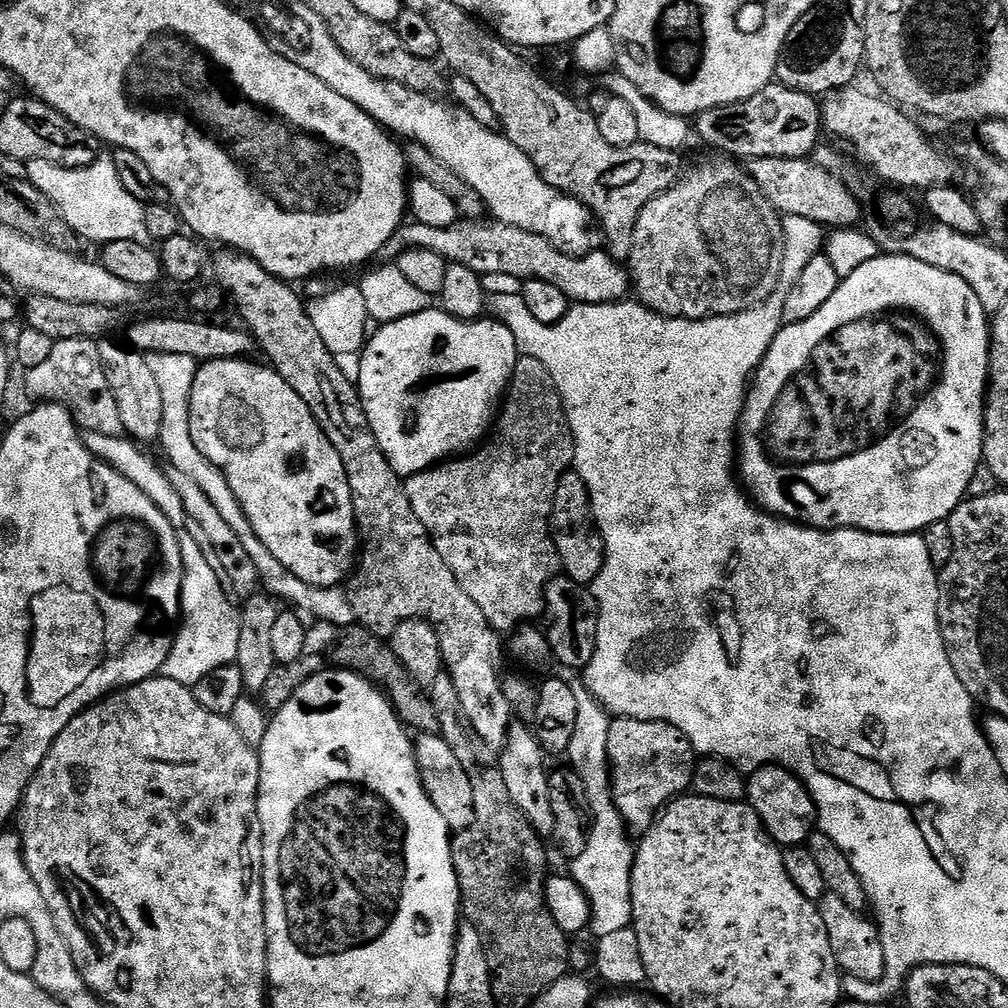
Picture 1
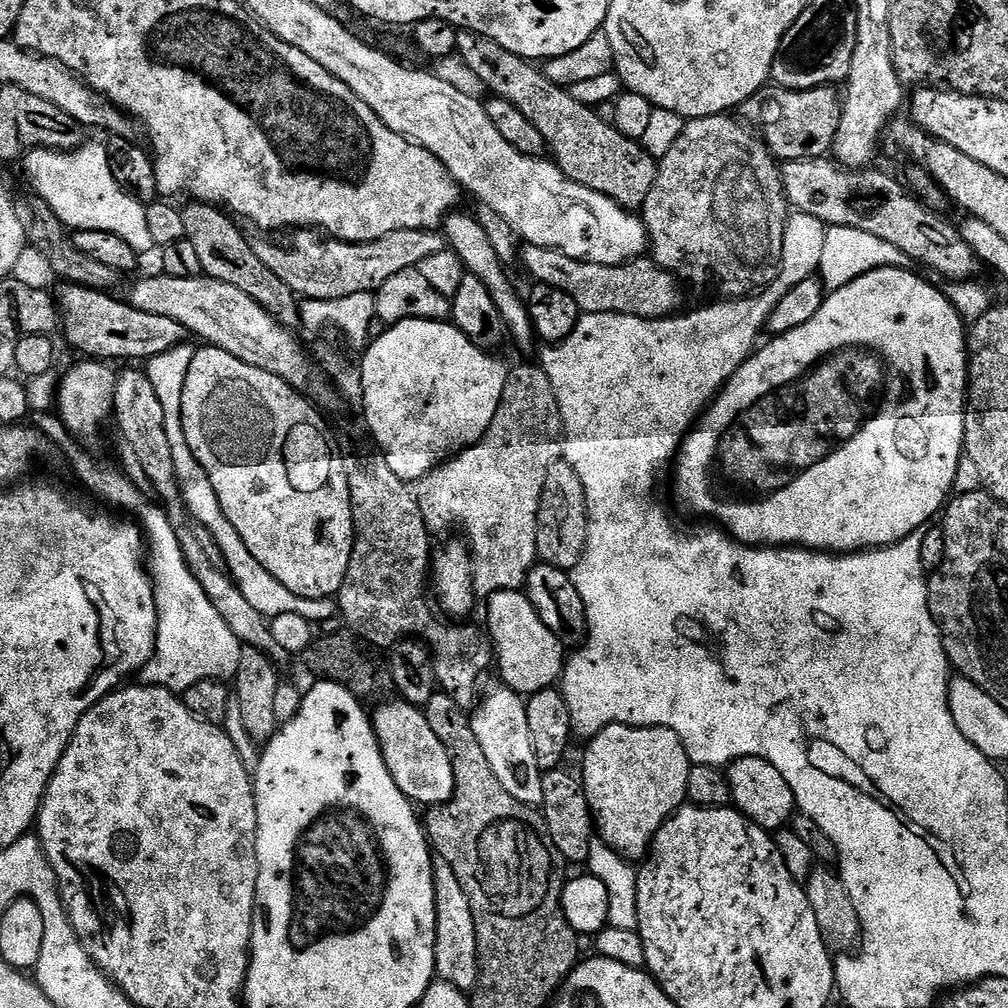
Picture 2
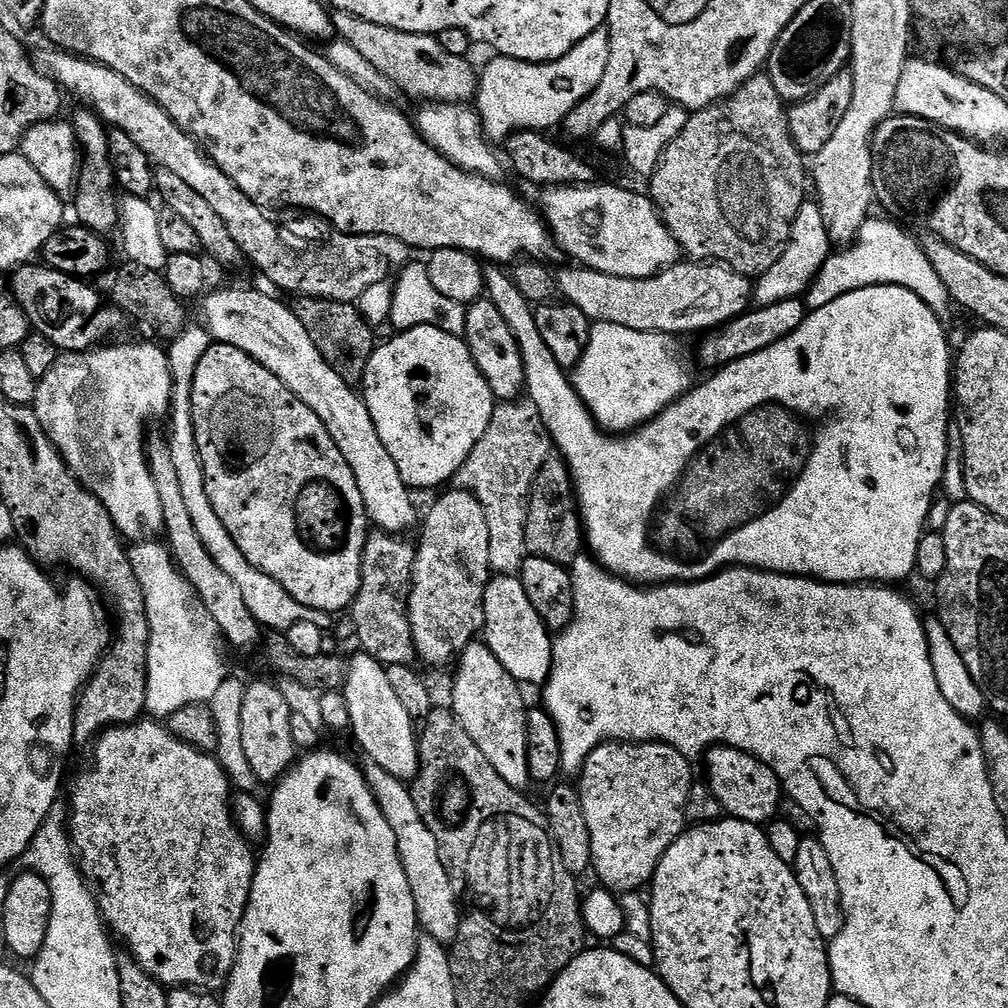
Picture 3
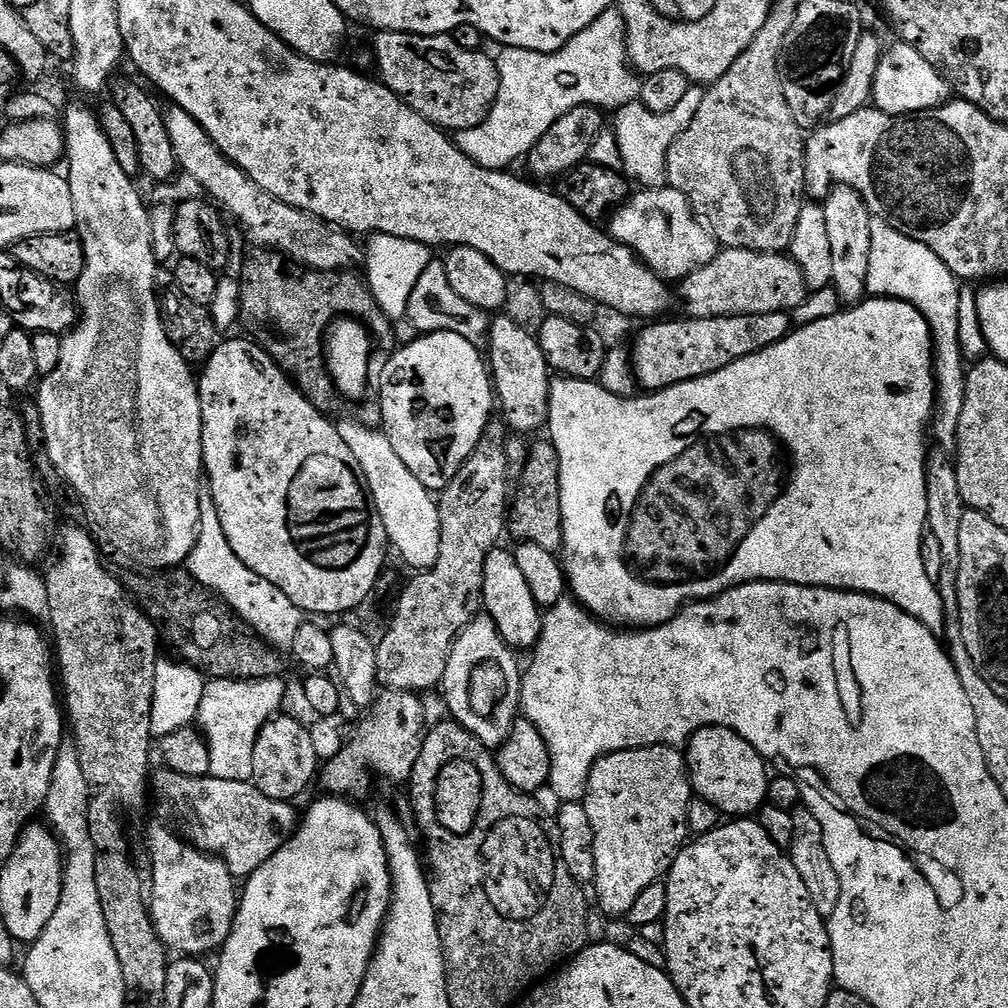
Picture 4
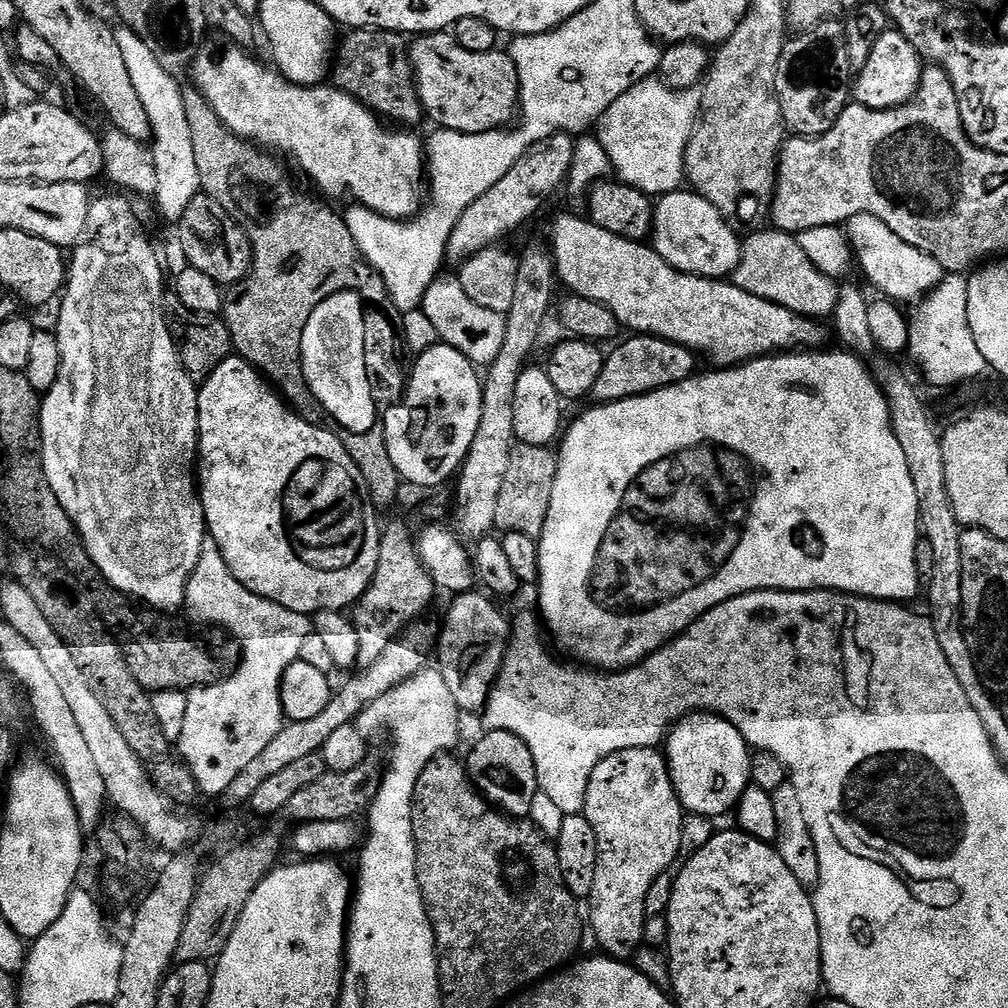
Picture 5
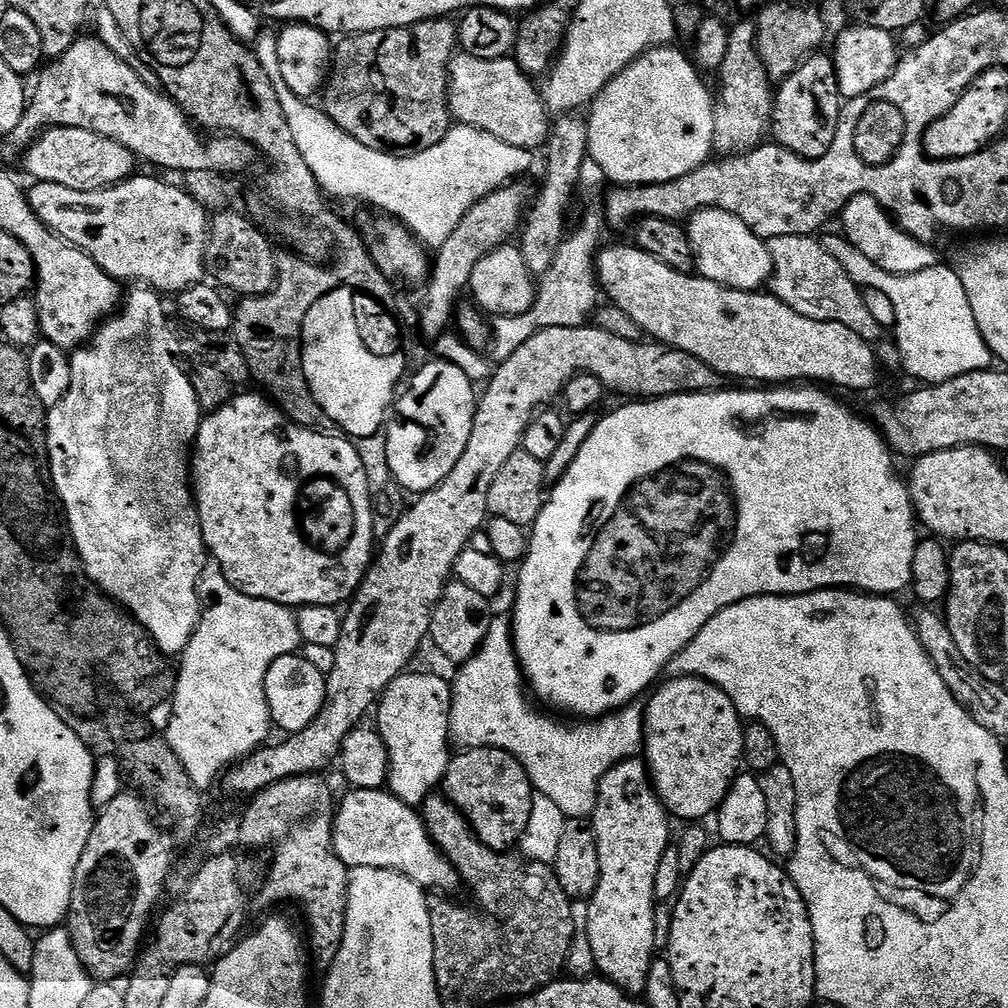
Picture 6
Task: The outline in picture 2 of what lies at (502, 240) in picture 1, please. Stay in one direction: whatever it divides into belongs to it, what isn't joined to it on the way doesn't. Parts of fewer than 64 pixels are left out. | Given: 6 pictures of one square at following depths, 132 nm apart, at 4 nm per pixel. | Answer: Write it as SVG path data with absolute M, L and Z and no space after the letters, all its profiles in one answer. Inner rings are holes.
M398 230L389 236L383 236L377 240L371 240L369 244L345 244L343 240L335 238L325 239L325 244L318 245L316 248L308 244L305 248L279 248L276 244L271 244L268 240L252 240L252 249L258 258L262 258L262 263L269 270L274 270L286 286L296 293L297 297L304 300L342 300L350 298L352 294L362 294L363 292L375 293L394 274L402 274L411 268L419 269L420 263L430 254L438 254L445 251L446 241L439 231L423 232L422 230ZM533 244L527 245L522 252L523 267L528 267L528 272L533 277L535 283L554 286L554 290L562 290L578 302L581 313L601 312L602 314L626 314L627 316L637 316L647 320L665 320L673 315L680 304L681 285L675 277L672 277L666 270L662 270L651 259L641 258L632 261L630 264L619 264L614 268L608 266L598 266L597 264L584 264L580 260L570 258L561 252L551 252L549 248L539 248Z

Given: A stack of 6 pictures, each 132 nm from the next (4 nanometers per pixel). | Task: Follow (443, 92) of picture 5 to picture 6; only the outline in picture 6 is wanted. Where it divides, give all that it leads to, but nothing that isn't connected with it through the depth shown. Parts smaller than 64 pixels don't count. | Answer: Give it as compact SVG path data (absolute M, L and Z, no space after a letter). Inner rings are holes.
M463 54L453 56L452 67L448 69L448 109L463 127L489 132L494 138L506 142L506 146L518 146L529 150L539 148L540 150L548 143L550 109L544 102L537 81L526 75L517 66L515 59L487 60Z

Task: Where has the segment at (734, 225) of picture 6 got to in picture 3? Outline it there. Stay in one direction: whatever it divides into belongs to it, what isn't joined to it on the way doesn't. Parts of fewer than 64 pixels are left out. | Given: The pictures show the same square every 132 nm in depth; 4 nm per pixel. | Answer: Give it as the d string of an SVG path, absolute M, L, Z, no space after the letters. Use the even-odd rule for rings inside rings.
M577 184L575 188L545 187L538 208L546 217L555 243L560 244L573 256L577 265L592 268L595 272L618 278L650 278L681 259L680 244L665 226L656 203L647 195L639 196L628 188L616 184Z

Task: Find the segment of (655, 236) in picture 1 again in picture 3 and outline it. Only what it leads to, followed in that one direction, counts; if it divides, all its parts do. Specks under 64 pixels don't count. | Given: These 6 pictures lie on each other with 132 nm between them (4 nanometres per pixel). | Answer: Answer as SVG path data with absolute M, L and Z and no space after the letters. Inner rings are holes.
M757 74L749 78L732 96L719 100L708 108L693 111L689 115L686 126L682 126L682 130L672 139L670 146L666 146L655 172L650 177L650 183L652 183L650 199L656 203L660 217L670 230L670 234L674 234L674 238L680 244L681 253L685 257L696 262L719 262L728 265L738 274L749 278L759 278L766 274L766 270L770 270L770 266L774 266L774 262L778 262L778 258L782 258L782 254L788 248L792 237L792 227L798 218L798 210L806 202L804 180L806 184L806 157L798 150L790 134L786 101L780 97L778 90L774 90L774 82L767 74Z

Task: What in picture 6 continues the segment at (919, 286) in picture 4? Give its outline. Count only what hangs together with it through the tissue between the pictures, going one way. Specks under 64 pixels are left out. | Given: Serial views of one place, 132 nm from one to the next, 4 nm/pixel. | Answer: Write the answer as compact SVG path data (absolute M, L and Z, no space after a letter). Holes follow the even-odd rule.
M856 196L844 207L843 235L858 250L866 254L867 258L876 262L878 266L894 275L914 274L915 271L926 270L938 264L935 247L915 240L910 234L903 231L899 224L889 216L888 211L872 196Z

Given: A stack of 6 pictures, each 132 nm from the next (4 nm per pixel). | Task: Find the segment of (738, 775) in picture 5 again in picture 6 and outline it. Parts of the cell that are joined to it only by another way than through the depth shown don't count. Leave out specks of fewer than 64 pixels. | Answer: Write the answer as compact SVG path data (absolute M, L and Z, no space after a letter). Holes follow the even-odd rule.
M678 676L666 680L651 693L652 701L644 708L642 756L648 766L652 787L669 813L675 819L677 816L686 820L684 822L700 822L704 820L703 816L711 817L717 811L741 771L745 725L734 702L730 702L728 695L717 684L701 680L698 676Z

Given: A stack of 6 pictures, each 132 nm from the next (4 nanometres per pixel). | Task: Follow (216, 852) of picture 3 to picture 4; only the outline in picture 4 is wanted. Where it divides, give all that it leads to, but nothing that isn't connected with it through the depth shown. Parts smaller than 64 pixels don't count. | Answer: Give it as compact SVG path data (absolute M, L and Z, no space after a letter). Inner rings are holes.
M160 824L154 825L148 832L148 852L152 855L152 888L150 884L150 913L152 924L157 932L158 938L168 950L171 950L173 953L176 951L176 954L184 958L204 958L207 957L207 952L213 952L213 954L219 953L223 949L226 938L230 934L238 907L238 880L230 874L230 870L224 865L224 861L219 856L210 856L207 852L202 852L200 849L192 847L184 839L183 835L177 834L175 831L173 832L168 828L163 828Z

